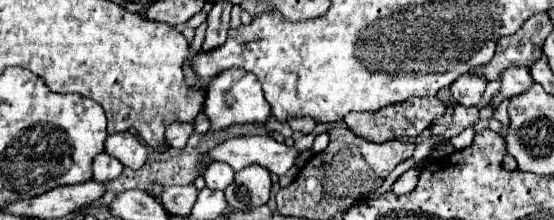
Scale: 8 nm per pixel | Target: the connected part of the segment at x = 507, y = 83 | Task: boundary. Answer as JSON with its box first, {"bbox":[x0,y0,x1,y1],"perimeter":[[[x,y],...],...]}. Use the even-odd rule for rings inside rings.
{"bbox":[492,67,532,107],"perimeter":[[[508,67],[500,73],[500,83],[502,83],[502,87],[500,87],[501,99],[492,99],[493,107],[497,107],[503,99],[518,95],[520,91],[526,91],[532,85],[532,77],[526,67]]]}

